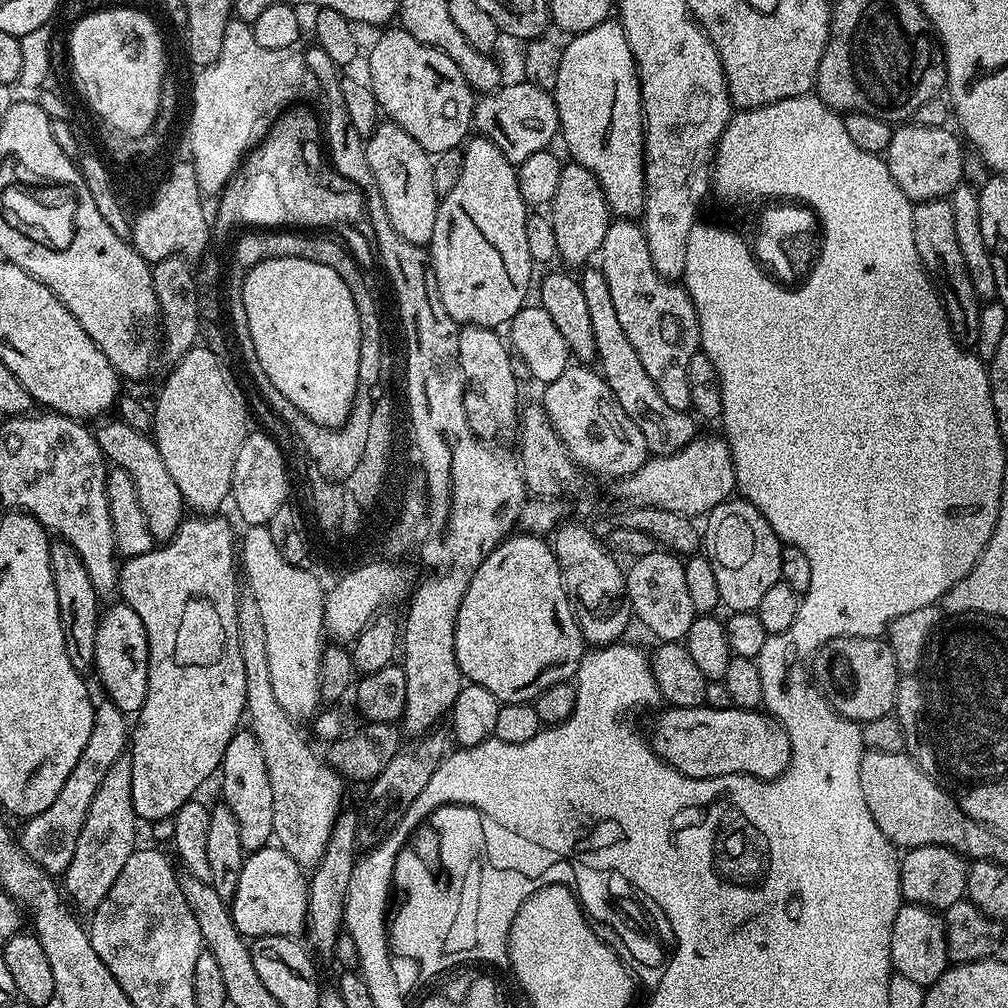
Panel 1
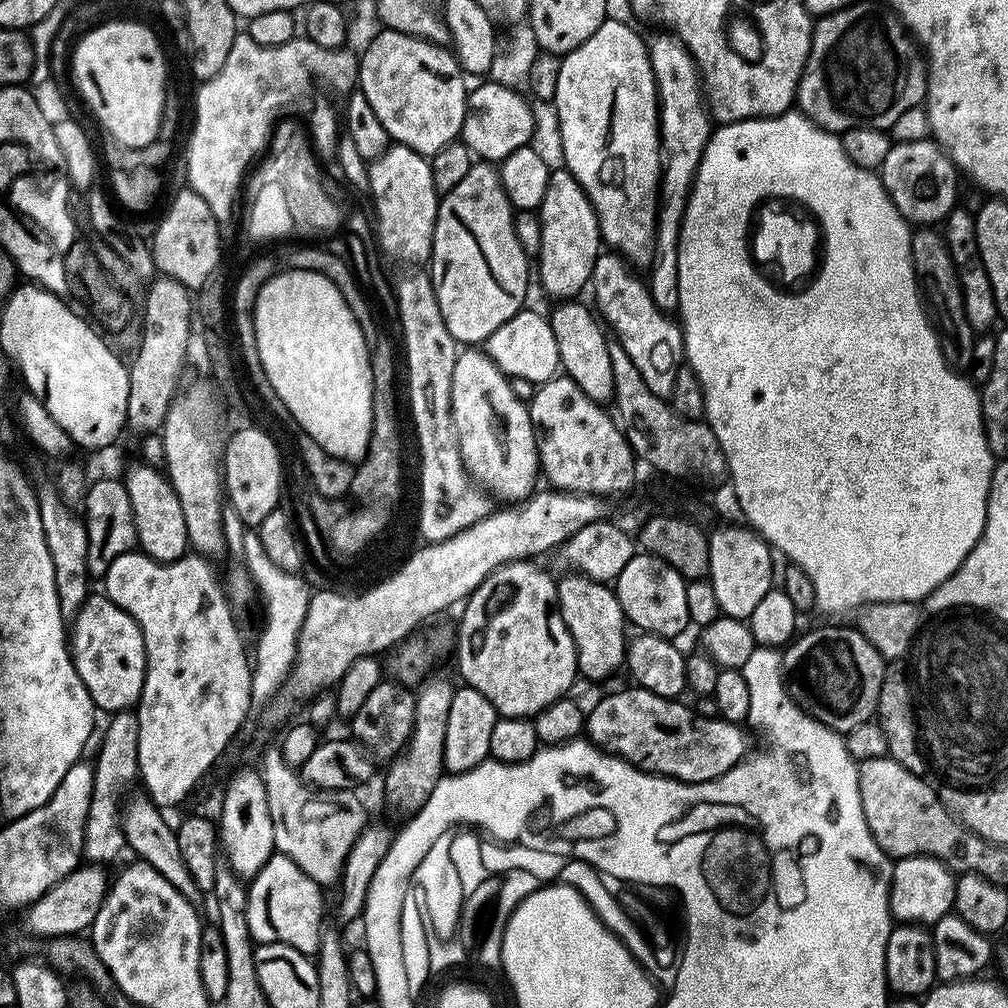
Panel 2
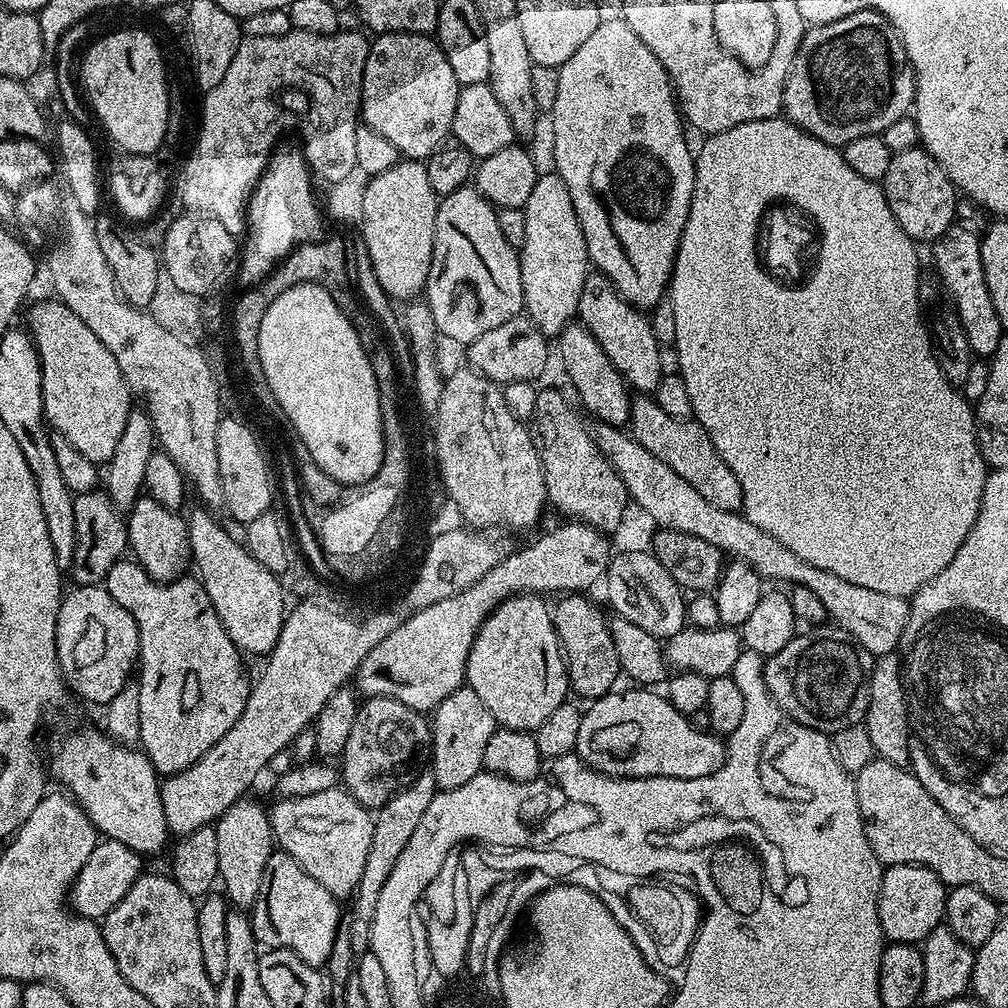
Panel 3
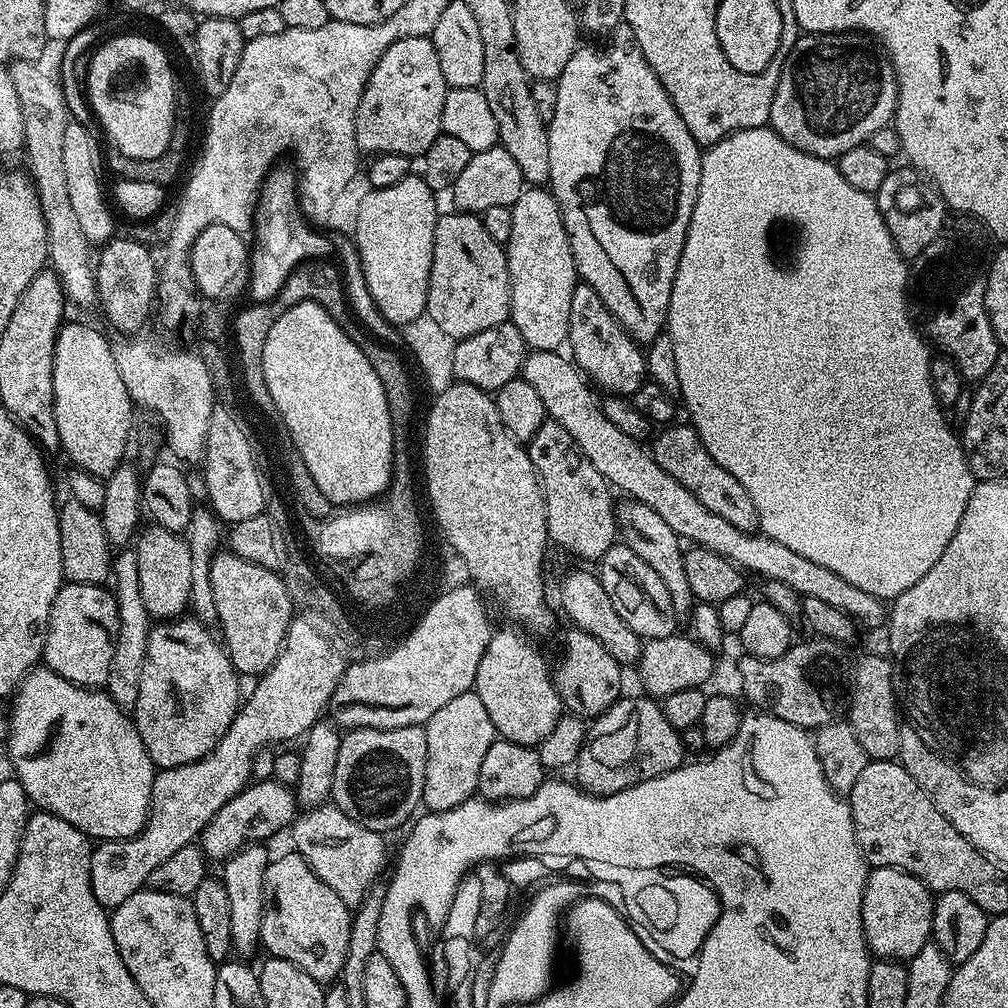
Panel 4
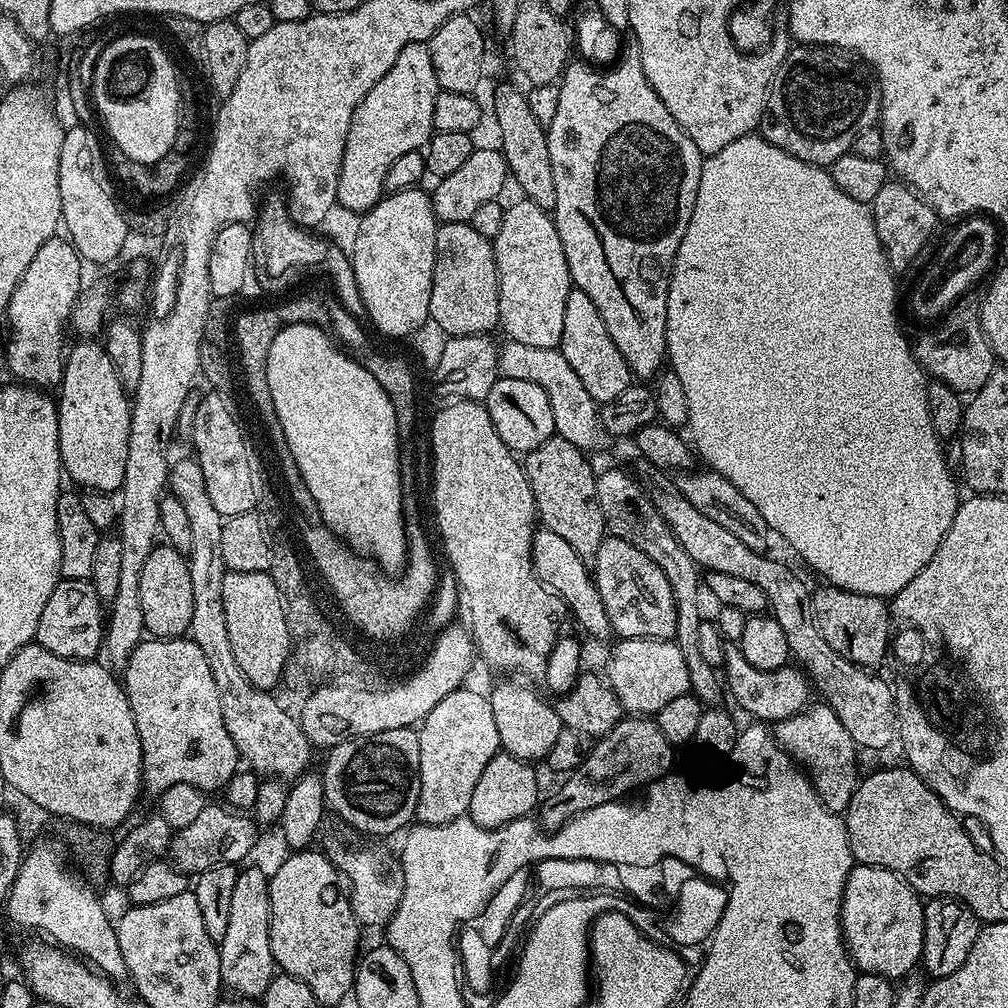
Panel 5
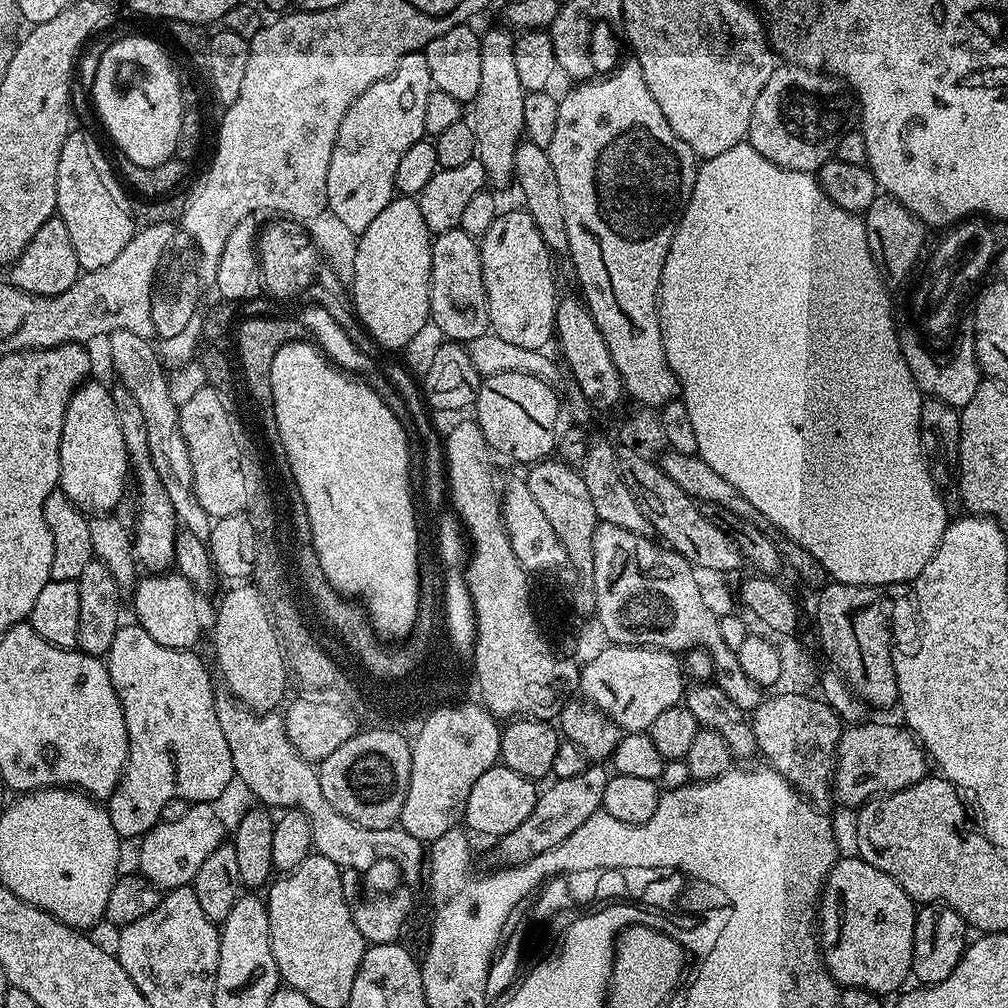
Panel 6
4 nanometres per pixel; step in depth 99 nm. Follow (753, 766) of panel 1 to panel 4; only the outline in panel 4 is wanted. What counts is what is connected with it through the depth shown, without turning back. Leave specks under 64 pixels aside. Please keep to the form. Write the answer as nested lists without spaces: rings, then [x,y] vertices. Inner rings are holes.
[[[644,694],[639,695],[625,695],[591,721],[591,735],[584,741],[574,765],[575,783],[590,796],[618,794],[622,790],[633,788],[638,782],[658,778],[685,763],[684,744],[680,741],[681,733],[674,726],[670,726],[670,722],[666,722],[663,707],[655,699]]]

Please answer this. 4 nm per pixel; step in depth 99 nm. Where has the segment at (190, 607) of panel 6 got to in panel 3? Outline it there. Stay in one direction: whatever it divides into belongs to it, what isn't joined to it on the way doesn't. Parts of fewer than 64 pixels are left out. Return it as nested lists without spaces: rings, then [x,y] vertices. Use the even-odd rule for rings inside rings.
[[[144,494],[135,508],[127,513],[128,548],[136,563],[142,565],[150,578],[161,582],[178,580],[189,571],[192,564],[192,547],[188,537],[188,522],[179,511],[164,508]]]

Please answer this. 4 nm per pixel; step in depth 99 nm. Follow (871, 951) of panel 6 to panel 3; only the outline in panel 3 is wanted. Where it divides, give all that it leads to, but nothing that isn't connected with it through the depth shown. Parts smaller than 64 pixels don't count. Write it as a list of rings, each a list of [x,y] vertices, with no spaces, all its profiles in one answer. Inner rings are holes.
[[[923,864],[887,865],[878,894],[878,922],[884,931],[885,941],[894,944],[919,945],[934,929],[941,927],[948,894],[949,889],[938,878],[938,874],[934,874],[934,870],[925,868]]]

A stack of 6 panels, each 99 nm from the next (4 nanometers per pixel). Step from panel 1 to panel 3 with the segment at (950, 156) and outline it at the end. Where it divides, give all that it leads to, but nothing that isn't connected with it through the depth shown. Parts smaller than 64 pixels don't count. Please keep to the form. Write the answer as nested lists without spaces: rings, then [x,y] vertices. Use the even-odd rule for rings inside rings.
[[[923,147],[902,150],[893,155],[890,170],[886,170],[882,181],[884,197],[902,230],[906,230],[913,242],[936,241],[957,219],[956,196],[958,189],[942,166]]]

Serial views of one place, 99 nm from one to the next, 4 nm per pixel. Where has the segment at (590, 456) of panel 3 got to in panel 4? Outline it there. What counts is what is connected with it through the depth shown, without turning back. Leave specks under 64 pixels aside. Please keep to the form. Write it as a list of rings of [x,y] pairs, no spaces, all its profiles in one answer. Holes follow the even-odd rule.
[[[545,418],[526,447],[544,491],[549,541],[584,560],[598,562],[618,540],[617,505],[612,504],[614,492],[608,480],[594,470],[594,465],[580,453],[579,446],[558,422]]]

